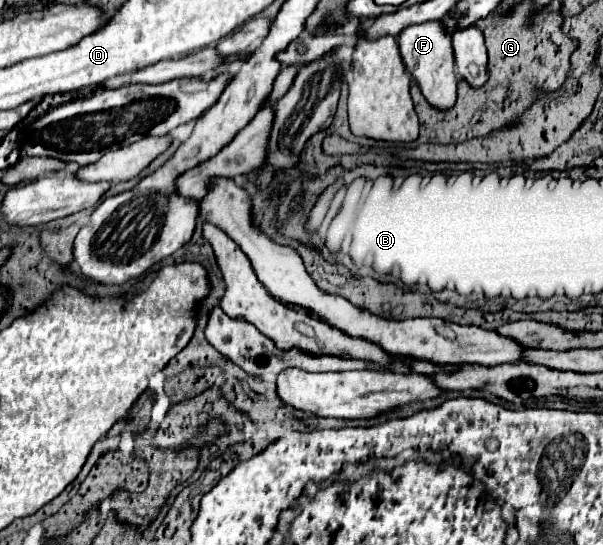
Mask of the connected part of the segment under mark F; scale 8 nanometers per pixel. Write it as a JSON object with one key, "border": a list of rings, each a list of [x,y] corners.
{"border":[[[430,21],[420,25],[410,25],[400,33],[400,55],[404,59],[404,65],[410,69],[412,77],[418,81],[422,95],[428,99],[430,105],[436,105],[438,109],[448,109],[456,101],[456,71],[454,71],[454,51],[452,51],[452,39],[446,31],[442,21]]]}

